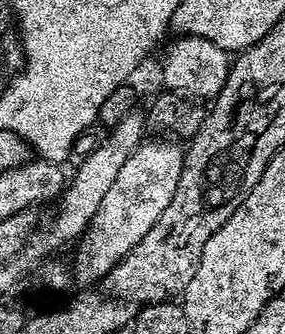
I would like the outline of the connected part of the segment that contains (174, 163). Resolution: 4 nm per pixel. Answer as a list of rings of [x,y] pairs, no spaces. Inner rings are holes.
[[[142,142],[137,151],[131,153],[131,157],[127,157],[123,169],[119,169],[119,177],[115,181],[115,185],[111,185],[111,189],[107,189],[107,197],[103,197],[95,217],[89,222],[89,229],[85,235],[86,241],[89,241],[89,271],[93,277],[106,275],[124,255],[131,253],[131,249],[135,249],[135,245],[139,245],[139,241],[143,241],[143,237],[147,237],[147,233],[151,233],[151,225],[155,225],[155,221],[159,221],[163,209],[167,209],[167,205],[171,205],[171,197],[175,197],[179,177],[185,168],[185,151],[182,144],[177,143]]]

